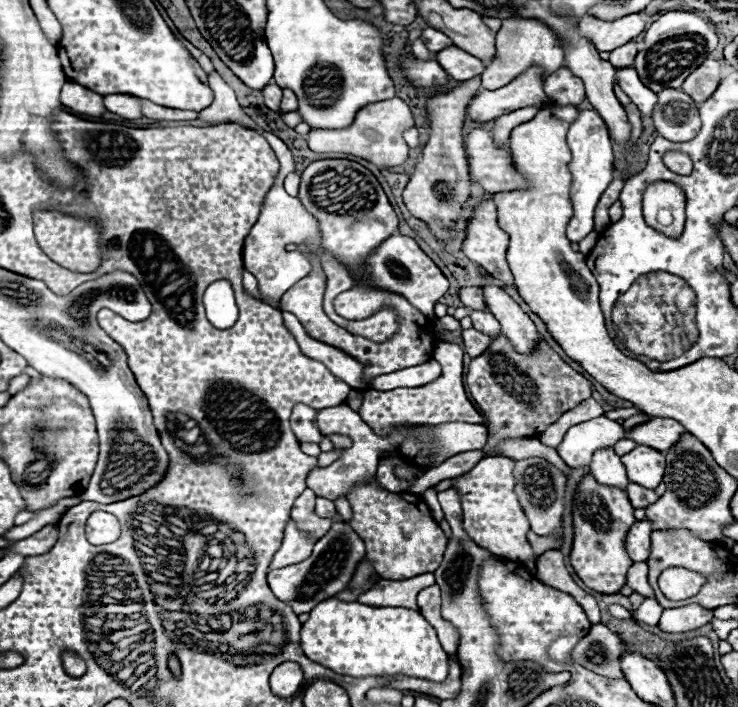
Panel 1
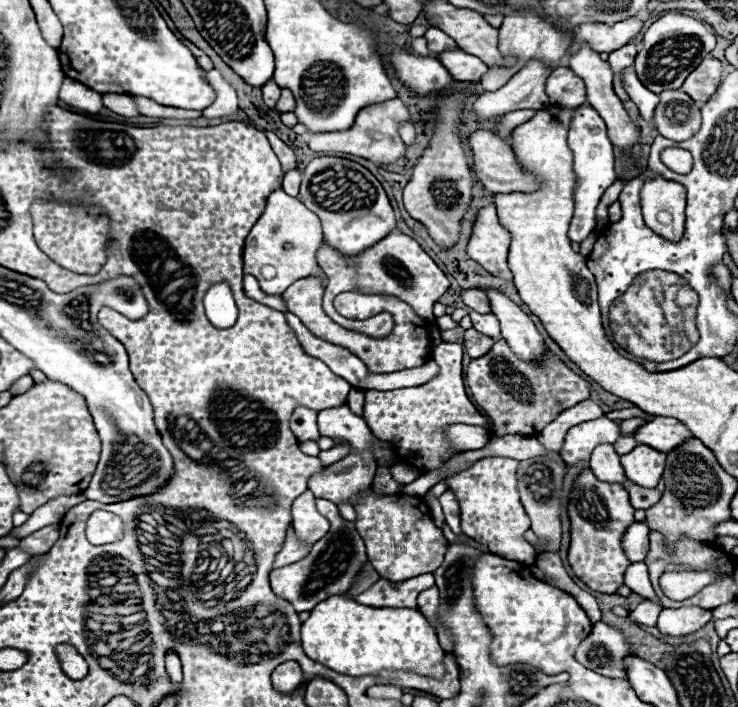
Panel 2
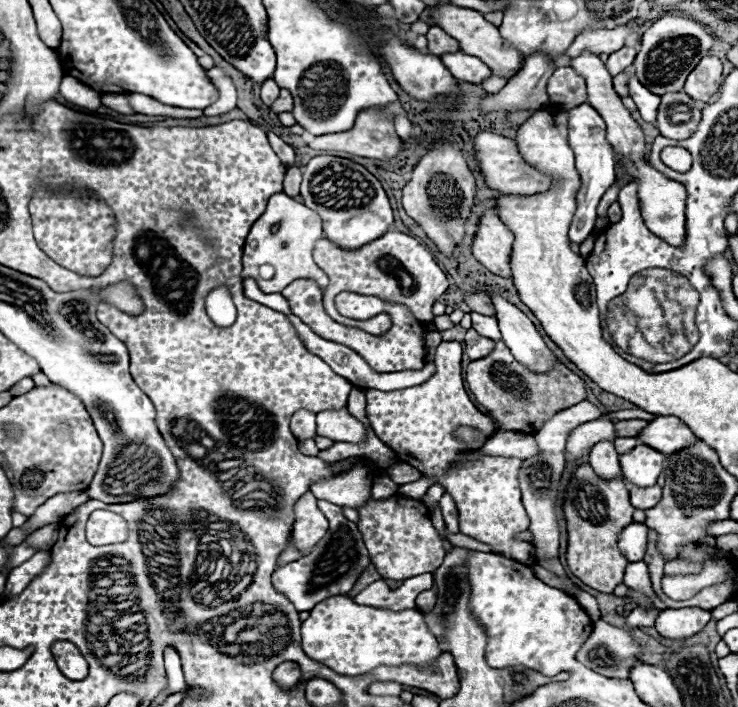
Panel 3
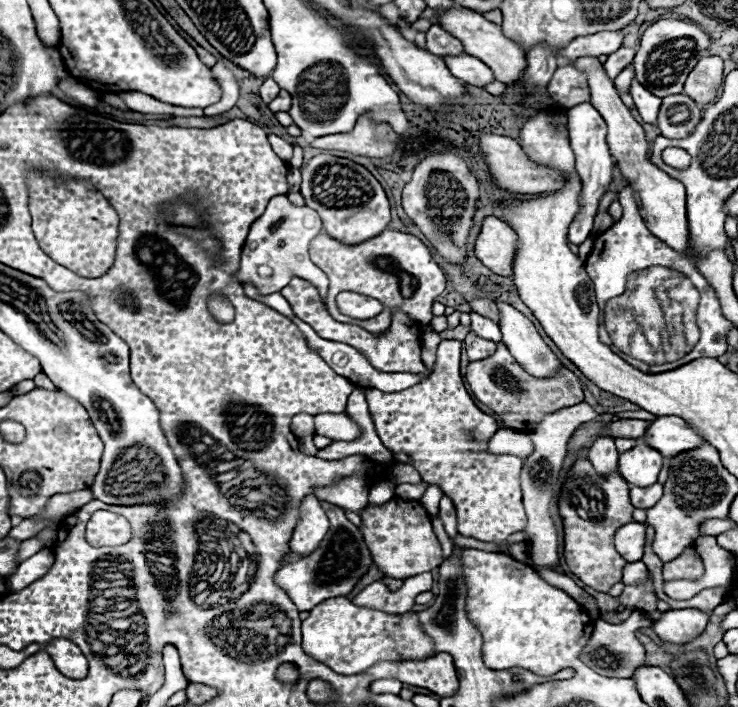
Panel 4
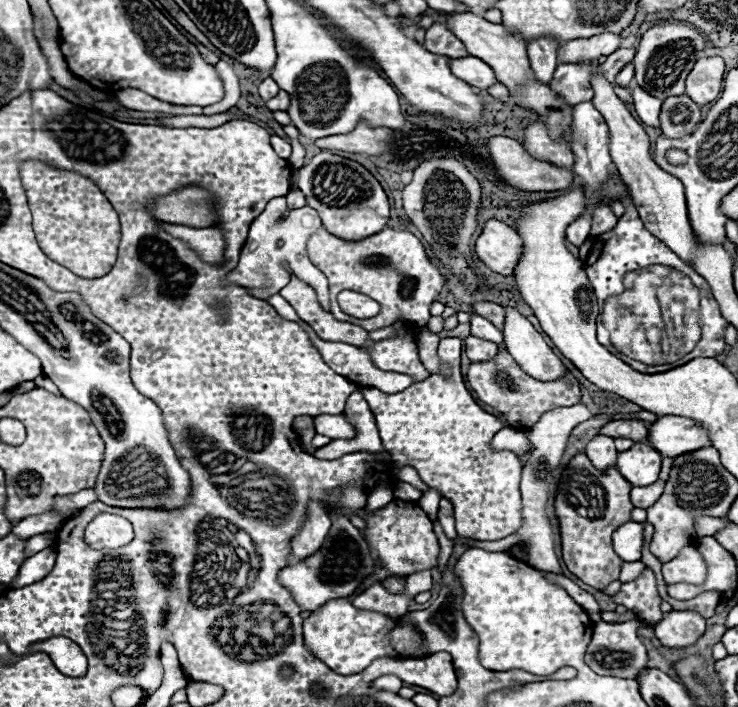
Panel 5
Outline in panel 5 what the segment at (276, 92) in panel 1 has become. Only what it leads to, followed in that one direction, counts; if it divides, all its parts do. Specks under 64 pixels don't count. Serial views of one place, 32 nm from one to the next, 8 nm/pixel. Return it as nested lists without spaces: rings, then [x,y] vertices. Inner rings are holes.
[[[266,78],[262,84],[260,84],[260,96],[262,96],[262,100],[270,100],[272,96],[276,96],[276,92],[278,92],[280,88],[278,88],[278,84],[272,80],[272,78]]]

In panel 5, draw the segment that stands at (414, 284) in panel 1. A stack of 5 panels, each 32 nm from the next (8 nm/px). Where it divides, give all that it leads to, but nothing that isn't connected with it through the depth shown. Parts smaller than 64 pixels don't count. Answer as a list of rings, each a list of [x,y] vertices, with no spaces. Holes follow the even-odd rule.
[[[320,228],[308,240],[308,256],[310,260],[328,276],[330,282],[330,313],[340,321],[362,326],[364,330],[380,330],[392,326],[396,318],[406,318],[410,322],[424,324],[428,320],[428,310],[440,290],[444,288],[444,276],[440,270],[430,262],[426,256],[424,246],[420,240],[402,230],[384,228],[382,232],[358,240],[346,242]],[[342,290],[356,290],[380,302],[382,310],[374,318],[358,319],[342,312],[337,303],[338,292]],[[346,316],[346,318],[344,318]]]

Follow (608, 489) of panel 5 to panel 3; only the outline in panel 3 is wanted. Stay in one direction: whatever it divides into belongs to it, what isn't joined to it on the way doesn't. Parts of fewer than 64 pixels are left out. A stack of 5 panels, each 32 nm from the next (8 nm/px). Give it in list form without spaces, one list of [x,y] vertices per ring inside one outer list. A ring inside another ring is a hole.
[[[580,464],[572,478],[572,498],[564,500],[564,514],[568,522],[568,550],[566,560],[574,576],[586,586],[612,594],[622,584],[626,566],[630,564],[618,550],[618,534],[624,526],[632,524],[632,504],[628,498],[626,484],[622,480],[602,480],[594,474],[590,464]]]

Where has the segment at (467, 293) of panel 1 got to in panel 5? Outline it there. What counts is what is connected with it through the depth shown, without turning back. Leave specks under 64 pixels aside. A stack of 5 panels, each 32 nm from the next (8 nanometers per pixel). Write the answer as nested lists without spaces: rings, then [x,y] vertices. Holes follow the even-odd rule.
[[[476,302],[474,304],[474,312],[492,320],[500,330],[502,330],[502,320],[504,320],[504,310],[502,306],[494,304],[494,302]]]

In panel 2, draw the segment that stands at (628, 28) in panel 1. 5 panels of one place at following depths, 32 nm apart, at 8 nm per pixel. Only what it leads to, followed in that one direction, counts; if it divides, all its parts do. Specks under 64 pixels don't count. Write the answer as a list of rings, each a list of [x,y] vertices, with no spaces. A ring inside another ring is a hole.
[[[632,16],[630,20],[622,20],[612,26],[600,22],[584,22],[578,28],[578,40],[588,42],[588,46],[598,54],[600,52],[610,54],[628,44],[628,40],[634,38],[642,30],[642,26],[644,22],[640,20],[640,16]]]

